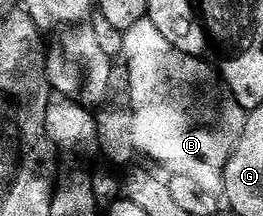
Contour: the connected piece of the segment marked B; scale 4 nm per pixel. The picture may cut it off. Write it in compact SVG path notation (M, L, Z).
M150 18L136 20L132 28L122 31L122 38L121 57L126 63L128 83L131 85L133 135L137 153L147 154L152 161L167 166L170 174L192 176L192 180L196 180L196 184L201 184L208 192L221 195L224 164L234 150L238 133L242 131L242 107L233 100L222 99L218 95L219 83L215 71L205 61L188 56L168 44Z

